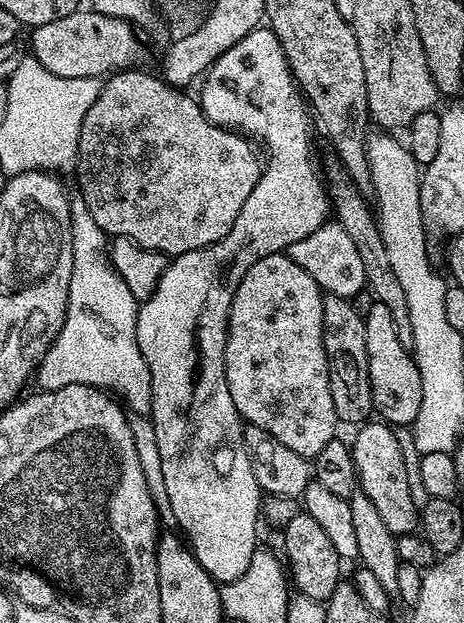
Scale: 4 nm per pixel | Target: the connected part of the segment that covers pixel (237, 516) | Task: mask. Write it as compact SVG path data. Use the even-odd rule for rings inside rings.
M259 27L253 29L248 35L244 35L244 39L240 39L240 43L236 43L236 47L228 47L228 51L224 51L224 55L220 55L220 59L216 59L213 67L206 70L201 85L200 104L204 115L211 123L220 125L223 129L235 130L250 139L259 137L263 145L261 145L261 148L264 150L264 168L256 187L252 187L252 195L248 195L244 207L240 207L240 215L236 215L236 223L232 223L232 231L228 231L228 235L224 235L224 239L220 239L208 247L200 247L196 251L181 253L179 257L173 258L167 264L156 291L152 291L149 299L139 304L138 318L136 319L136 343L140 347L140 355L144 359L144 363L148 363L148 371L152 379L152 403L148 416L154 422L156 445L160 451L160 463L164 467L164 485L171 503L173 522L178 523L179 527L177 526L177 528L186 544L190 546L190 550L196 555L200 567L204 567L204 571L208 571L208 575L212 575L214 581L225 583L240 579L244 575L244 571L248 570L254 552L260 545L258 517L260 521L260 514L264 509L264 494L261 487L256 483L256 475L252 475L252 463L248 459L248 451L244 443L244 435L242 434L244 422L242 416L236 411L236 403L232 403L232 395L228 391L228 379L226 378L226 336L230 326L232 299L236 295L236 287L240 283L240 279L244 279L244 275L250 270L252 263L260 263L260 259L264 259L273 253L286 253L292 247L292 243L296 243L296 239L306 239L308 235L312 235L312 231L316 231L316 227L325 223L331 216L332 210L328 189L324 184L323 174L320 172L320 165L318 169L317 163L314 162L314 149L310 146L310 121L312 123L312 117L308 112L307 102L299 90L299 85L294 80L293 71L290 70L289 59L285 57L281 41L271 28Z

